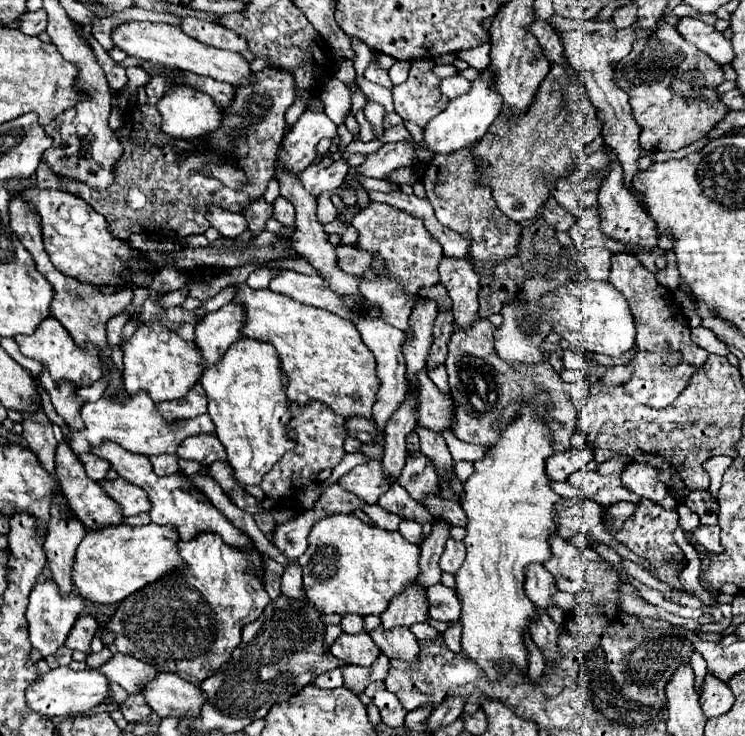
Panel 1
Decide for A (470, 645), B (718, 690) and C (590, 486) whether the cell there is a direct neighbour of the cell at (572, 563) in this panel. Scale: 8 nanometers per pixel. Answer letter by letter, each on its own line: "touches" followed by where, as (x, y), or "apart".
A: touches (550, 546)
B: apart
C: apart

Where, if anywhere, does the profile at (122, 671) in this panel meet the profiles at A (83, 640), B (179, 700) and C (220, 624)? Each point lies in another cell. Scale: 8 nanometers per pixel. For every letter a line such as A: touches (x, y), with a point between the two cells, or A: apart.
A: apart
B: touches (147, 681)
C: touches (139, 659)

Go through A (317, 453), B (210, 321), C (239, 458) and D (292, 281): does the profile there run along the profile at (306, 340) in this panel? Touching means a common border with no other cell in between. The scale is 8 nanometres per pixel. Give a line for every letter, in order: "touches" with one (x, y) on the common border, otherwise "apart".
A: touches (322, 403)
B: touches (244, 313)
C: touches (278, 361)
D: touches (308, 303)

